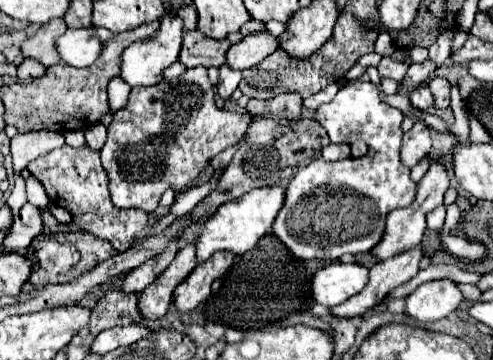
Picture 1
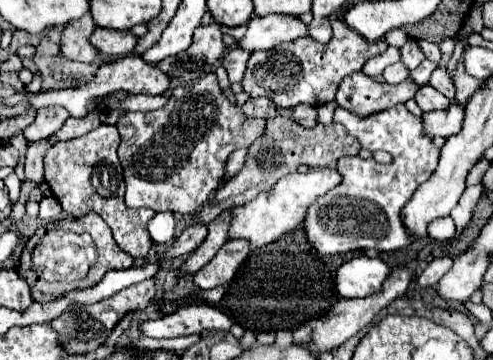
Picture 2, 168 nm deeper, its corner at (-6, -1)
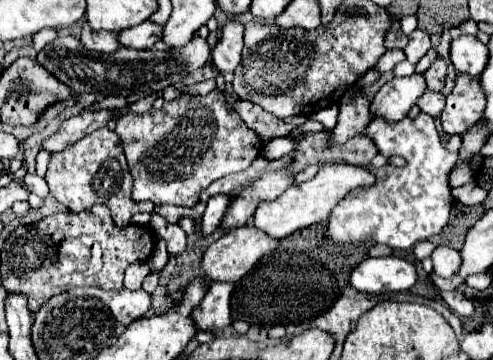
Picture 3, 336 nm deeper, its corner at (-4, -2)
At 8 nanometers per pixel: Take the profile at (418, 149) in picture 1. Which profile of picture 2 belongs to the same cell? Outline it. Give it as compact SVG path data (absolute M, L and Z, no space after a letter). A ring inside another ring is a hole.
M452 101L446 109L424 113L424 129L428 137L450 137L462 129L466 107Z

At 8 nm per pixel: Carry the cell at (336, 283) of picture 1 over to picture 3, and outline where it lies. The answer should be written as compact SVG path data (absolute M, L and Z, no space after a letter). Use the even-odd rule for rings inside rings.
M386 256L386 258L366 258L350 274L350 286L366 294L382 292L404 292L416 282L414 264Z

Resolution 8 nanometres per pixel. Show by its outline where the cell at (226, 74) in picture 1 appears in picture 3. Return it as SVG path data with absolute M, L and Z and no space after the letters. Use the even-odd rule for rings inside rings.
M236 20L226 22L226 26L222 28L220 42L212 48L212 62L220 72L234 72L240 64L240 54L244 48L242 32L244 26Z

